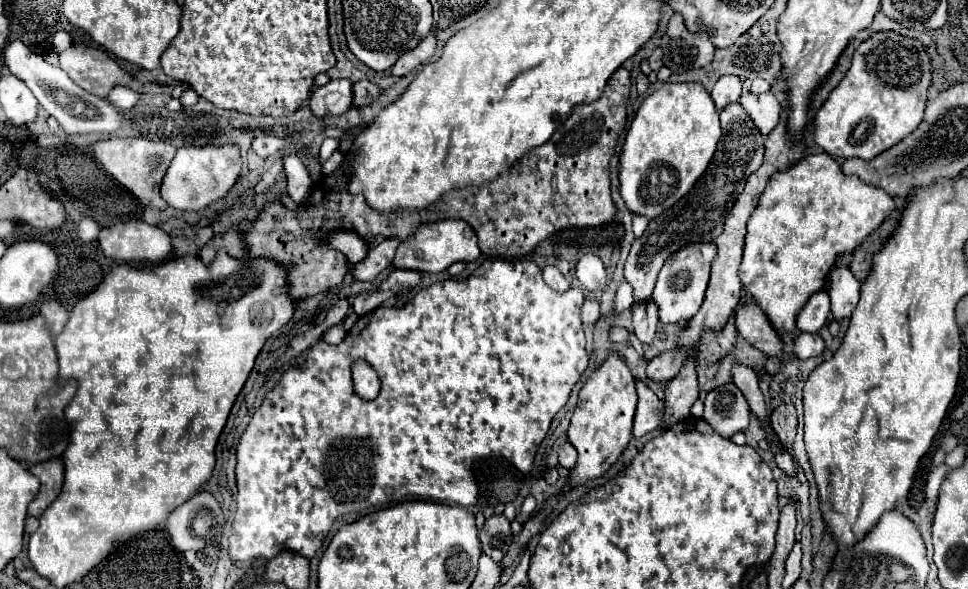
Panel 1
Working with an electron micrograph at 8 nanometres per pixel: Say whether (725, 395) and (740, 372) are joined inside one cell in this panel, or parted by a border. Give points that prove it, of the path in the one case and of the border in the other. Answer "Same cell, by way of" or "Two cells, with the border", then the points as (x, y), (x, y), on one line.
Two cells, with the border (732, 383), (735, 383), (742, 390), (742, 393), (745, 394), (745, 396), (747, 397), (747, 400), (750, 402), (749, 406), (751, 407), (752, 414)

